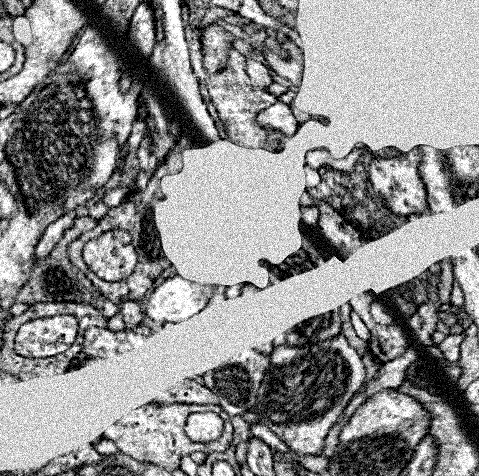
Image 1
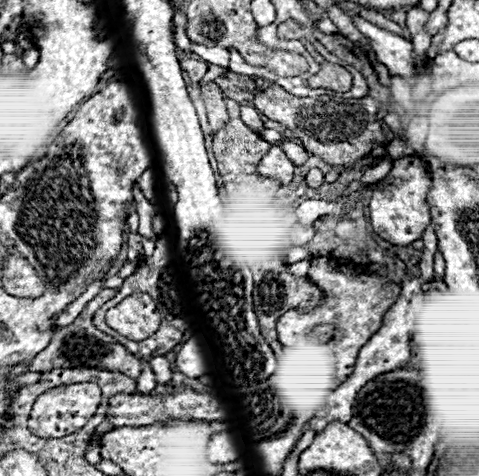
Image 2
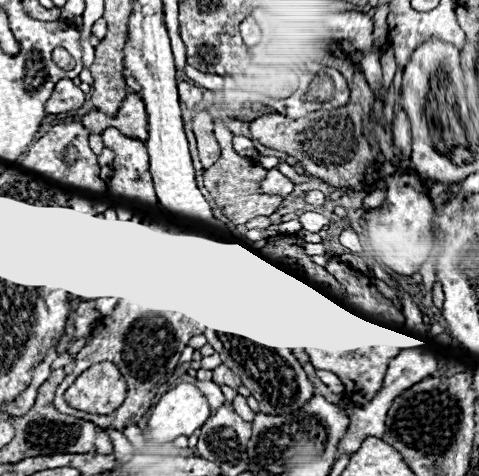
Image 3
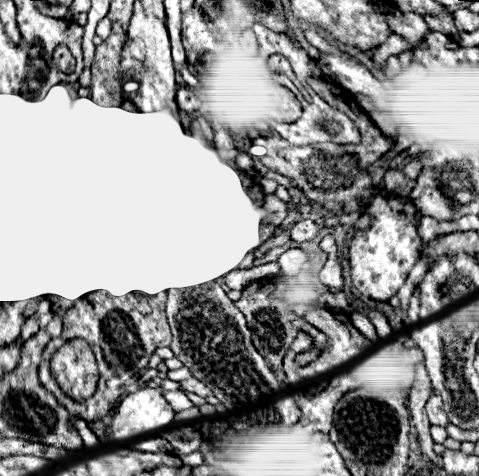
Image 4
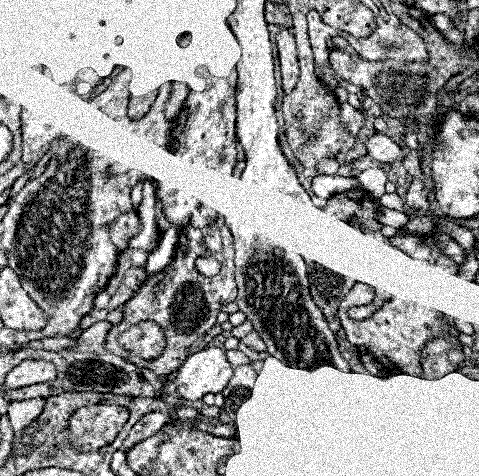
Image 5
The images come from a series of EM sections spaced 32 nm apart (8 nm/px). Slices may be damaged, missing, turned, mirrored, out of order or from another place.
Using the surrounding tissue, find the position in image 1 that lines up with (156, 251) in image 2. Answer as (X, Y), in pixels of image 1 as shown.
(152, 182)

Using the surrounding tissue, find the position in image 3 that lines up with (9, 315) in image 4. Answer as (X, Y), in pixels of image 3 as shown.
(17, 367)

